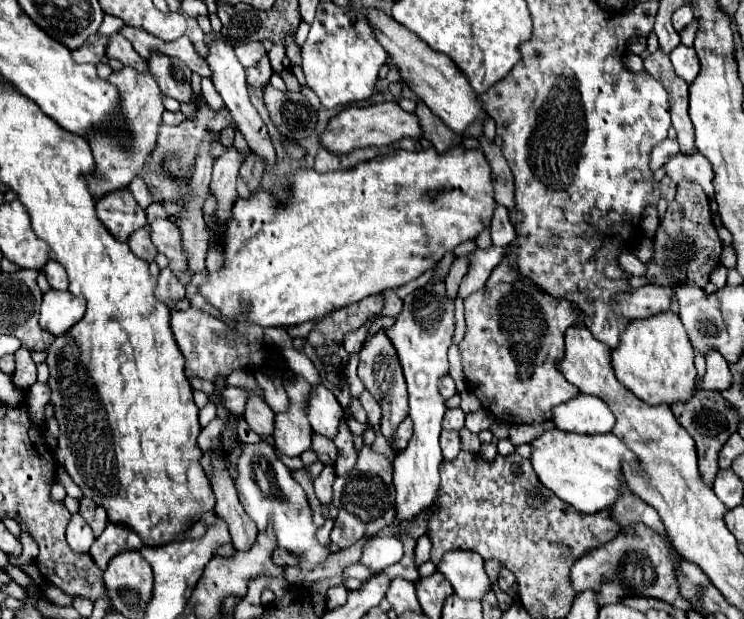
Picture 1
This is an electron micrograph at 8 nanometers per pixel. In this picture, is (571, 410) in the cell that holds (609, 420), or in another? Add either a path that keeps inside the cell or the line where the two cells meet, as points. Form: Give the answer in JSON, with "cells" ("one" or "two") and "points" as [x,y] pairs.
{"cells":"one","points":[[574,409]]}

